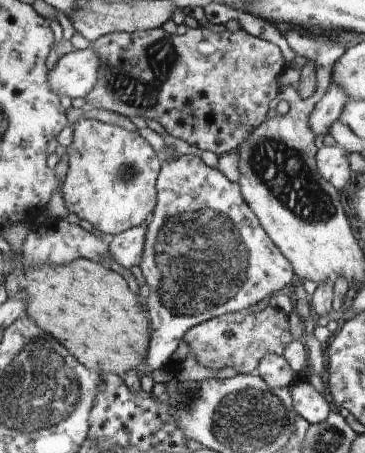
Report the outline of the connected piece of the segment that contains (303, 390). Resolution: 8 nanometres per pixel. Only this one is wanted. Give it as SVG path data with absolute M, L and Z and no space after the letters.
M306 377L291 386L293 393L293 404L300 416L304 417L311 424L326 421L332 412L332 405L328 399L320 393Z

